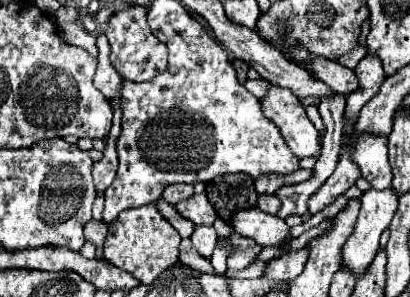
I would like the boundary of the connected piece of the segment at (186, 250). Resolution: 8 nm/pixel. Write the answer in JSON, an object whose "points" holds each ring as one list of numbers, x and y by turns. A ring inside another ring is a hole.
{"points":[[190,238,181,240,179,246,179,261,184,265,208,274,215,274,209,259,203,258,193,247]]}

